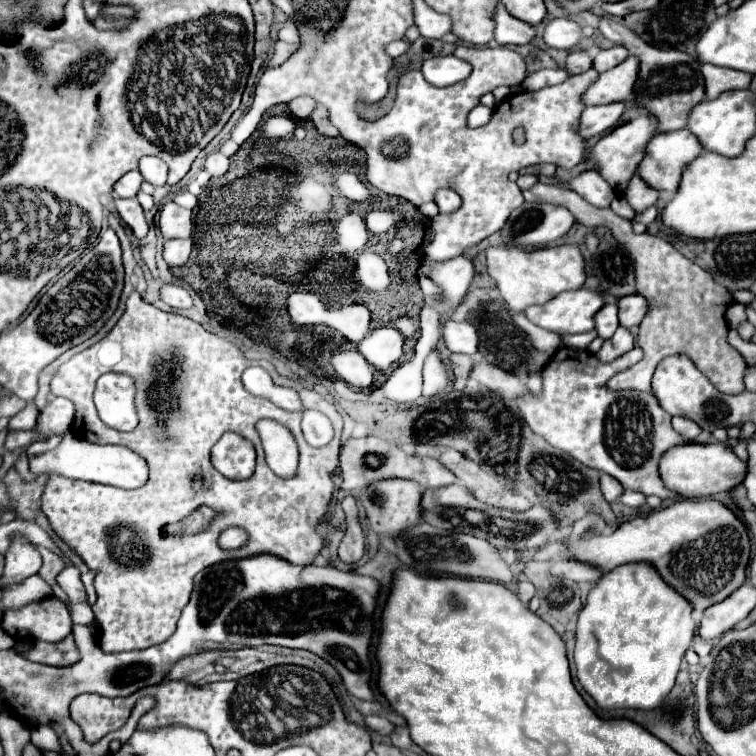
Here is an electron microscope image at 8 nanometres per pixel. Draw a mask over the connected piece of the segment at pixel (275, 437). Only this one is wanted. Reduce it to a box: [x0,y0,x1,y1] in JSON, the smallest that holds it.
[258,419,298,477]

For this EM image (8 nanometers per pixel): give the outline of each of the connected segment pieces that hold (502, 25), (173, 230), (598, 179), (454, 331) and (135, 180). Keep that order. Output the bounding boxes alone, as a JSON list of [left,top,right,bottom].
[[494,3,536,45],[160,203,192,239],[566,169,616,207],[444,323,478,355],[114,171,142,197]]

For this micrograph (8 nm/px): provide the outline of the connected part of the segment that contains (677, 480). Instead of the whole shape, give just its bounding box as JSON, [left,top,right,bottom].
[660,443,748,497]

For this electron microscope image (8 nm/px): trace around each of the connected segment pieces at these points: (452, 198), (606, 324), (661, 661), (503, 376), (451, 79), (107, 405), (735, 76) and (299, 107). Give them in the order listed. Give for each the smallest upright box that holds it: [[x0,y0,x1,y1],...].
[[434,189,460,213],[596,305,618,339],[574,563,696,709],[472,363,528,399],[422,55,472,87],[94,373,138,431],[700,63,752,99],[288,97,316,119]]

